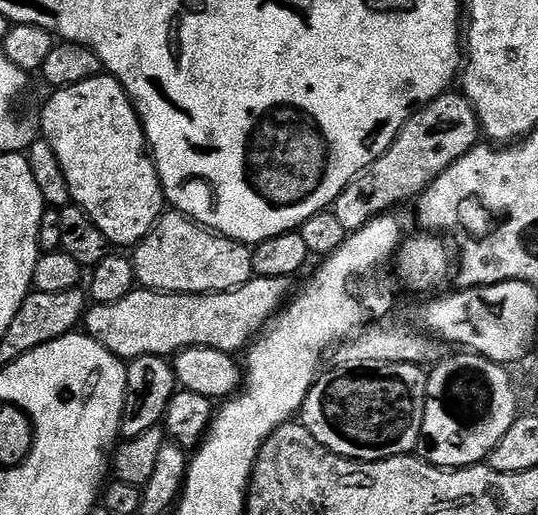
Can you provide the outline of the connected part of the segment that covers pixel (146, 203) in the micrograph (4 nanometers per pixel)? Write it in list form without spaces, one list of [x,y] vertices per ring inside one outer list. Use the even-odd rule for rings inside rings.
[[[101,75],[51,95],[40,113],[39,128],[62,163],[72,201],[94,219],[98,231],[113,246],[135,247],[156,226],[166,202],[156,162],[146,148],[144,128],[128,92],[115,77]]]

